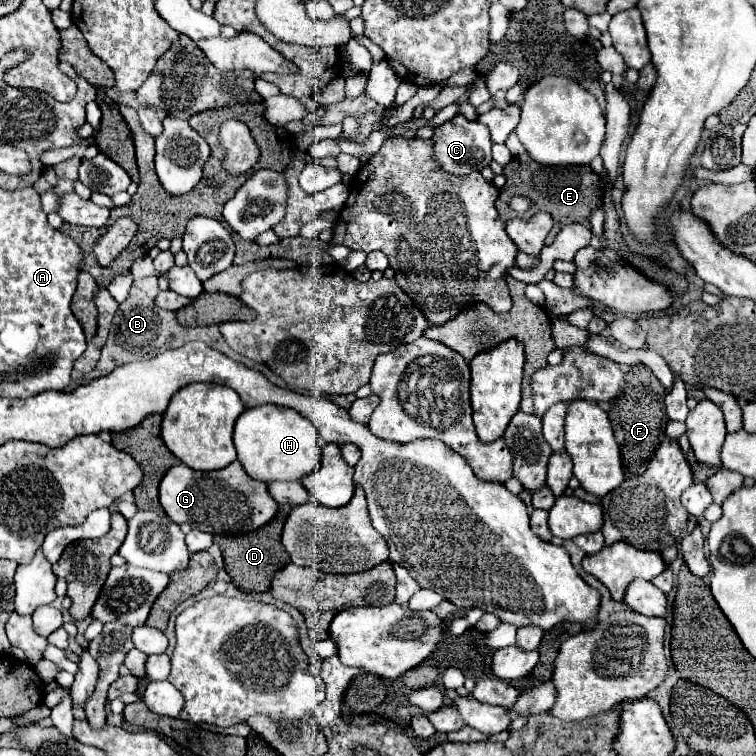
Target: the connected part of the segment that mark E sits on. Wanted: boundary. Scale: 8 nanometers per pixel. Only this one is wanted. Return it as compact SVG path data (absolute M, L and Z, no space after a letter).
M528 154L514 156L510 164L504 166L504 176L506 184L500 190L500 196L496 200L496 208L500 218L506 222L514 216L514 210L510 210L510 200L514 196L524 196L532 202L532 208L526 214L532 212L548 212L554 218L554 226L550 230L550 238L546 238L546 244L552 244L554 236L564 228L566 224L578 222L578 224L588 224L590 210L600 204L600 192L598 192L598 182L600 176L596 176L590 166L540 166L534 160L530 160Z

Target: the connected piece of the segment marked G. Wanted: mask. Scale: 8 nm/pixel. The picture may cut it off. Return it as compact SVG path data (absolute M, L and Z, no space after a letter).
M234 460L224 470L196 472L186 464L172 466L160 482L160 504L168 518L176 524L190 524L214 536L240 536L254 532L272 520L278 504L272 500L268 486L246 474L242 464Z

